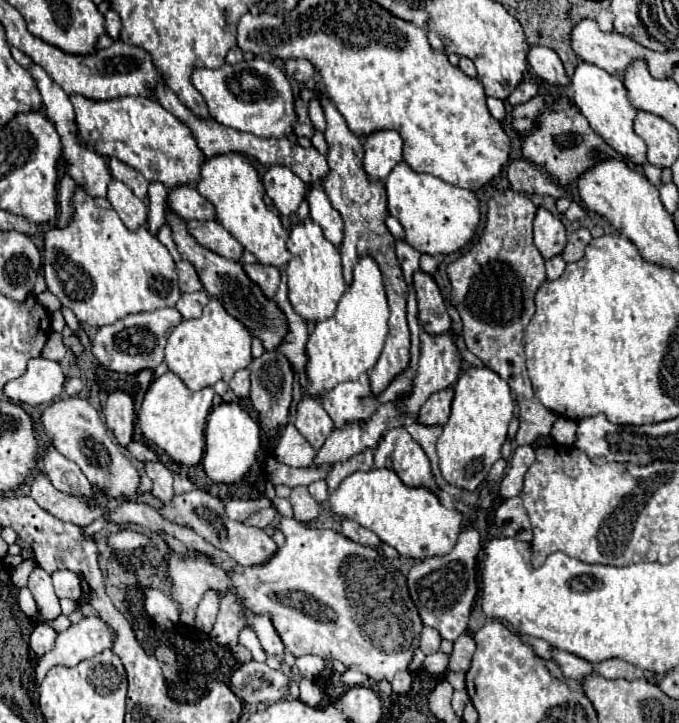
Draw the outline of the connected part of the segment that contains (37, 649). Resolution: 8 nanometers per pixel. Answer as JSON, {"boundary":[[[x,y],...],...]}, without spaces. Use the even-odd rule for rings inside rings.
{"boundary":[[[38,624],[34,628],[34,632],[30,634],[30,648],[36,656],[44,656],[48,650],[54,648],[54,642],[56,642],[56,636],[58,632],[48,626],[48,624]]]}

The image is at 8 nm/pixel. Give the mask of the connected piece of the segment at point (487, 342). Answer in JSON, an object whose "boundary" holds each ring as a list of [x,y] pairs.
{"boundary":[[[514,190],[494,192],[488,202],[486,226],[478,242],[446,268],[452,284],[452,302],[464,324],[462,336],[466,348],[494,372],[506,378],[518,396],[518,446],[532,444],[540,436],[546,436],[558,418],[534,396],[524,358],[524,330],[534,314],[534,294],[546,280],[544,258],[532,242],[534,214],[536,206],[528,196],[520,196],[520,192]]]}

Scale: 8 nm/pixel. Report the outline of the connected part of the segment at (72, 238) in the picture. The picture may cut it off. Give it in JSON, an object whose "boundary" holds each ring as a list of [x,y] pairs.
{"boundary":[[[82,186],[74,188],[72,204],[74,204],[72,220],[64,228],[58,226],[48,228],[44,232],[44,248],[42,248],[46,286],[62,302],[62,306],[70,308],[82,324],[100,328],[124,318],[126,314],[174,306],[178,302],[180,288],[174,270],[174,260],[168,254],[168,250],[158,242],[158,238],[148,232],[146,226],[128,230],[106,198],[92,198],[86,194]]]}

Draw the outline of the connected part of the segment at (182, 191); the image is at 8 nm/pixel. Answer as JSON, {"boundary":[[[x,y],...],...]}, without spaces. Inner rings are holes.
{"boundary":[[[190,184],[176,186],[168,194],[168,210],[182,220],[212,220],[214,210],[212,204],[198,194],[198,190]]]}

